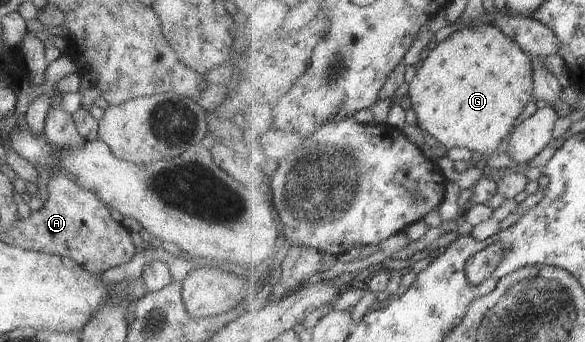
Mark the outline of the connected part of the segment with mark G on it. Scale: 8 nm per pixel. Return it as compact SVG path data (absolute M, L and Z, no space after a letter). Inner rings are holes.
M494 24L490 25L470 25L465 28L460 28L453 32L443 42L440 42L435 48L431 49L427 55L424 63L418 70L416 77L409 83L408 95L411 99L412 109L416 115L416 124L421 129L431 136L433 136L440 144L446 147L447 150L450 148L466 148L476 151L476 153L482 153L483 157L494 153L498 149L498 145L502 143L502 139L506 139L508 135L512 133L512 127L516 125L518 117L522 115L524 107L533 101L534 93L534 80L533 80L533 59L529 53L521 48L513 38L509 38L498 26Z

